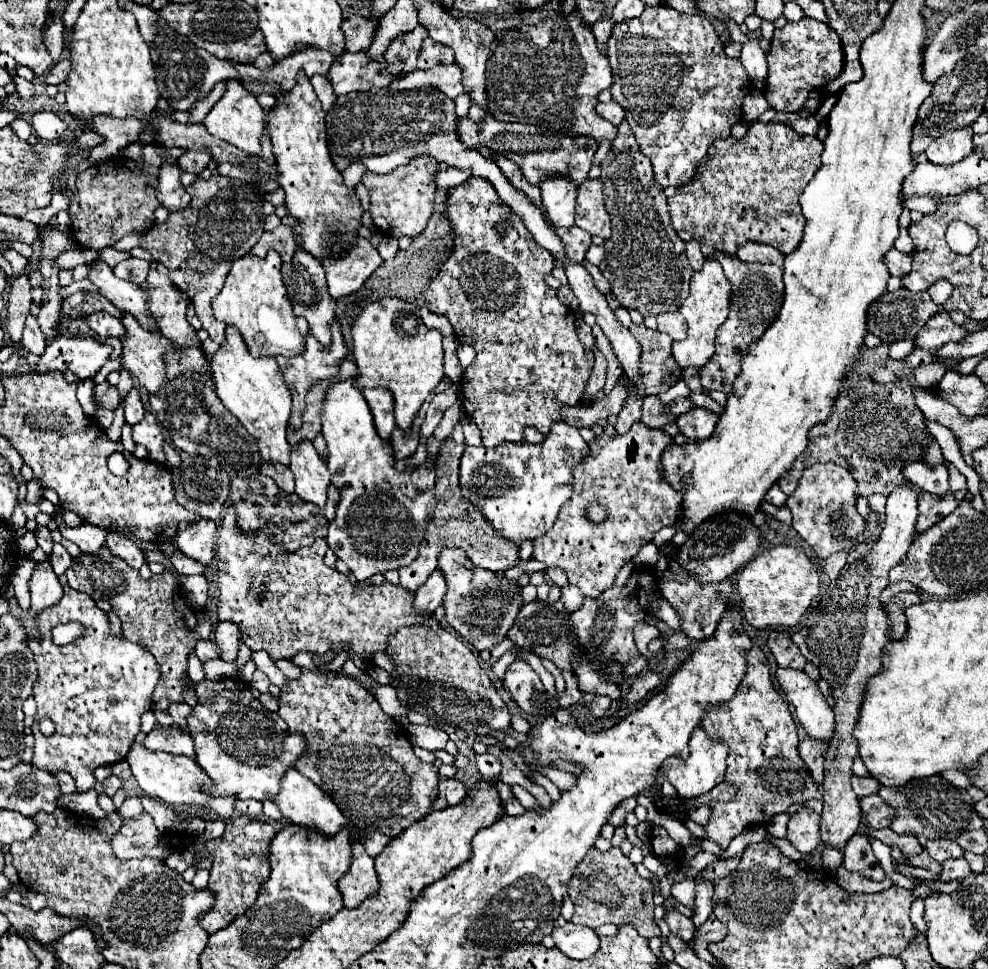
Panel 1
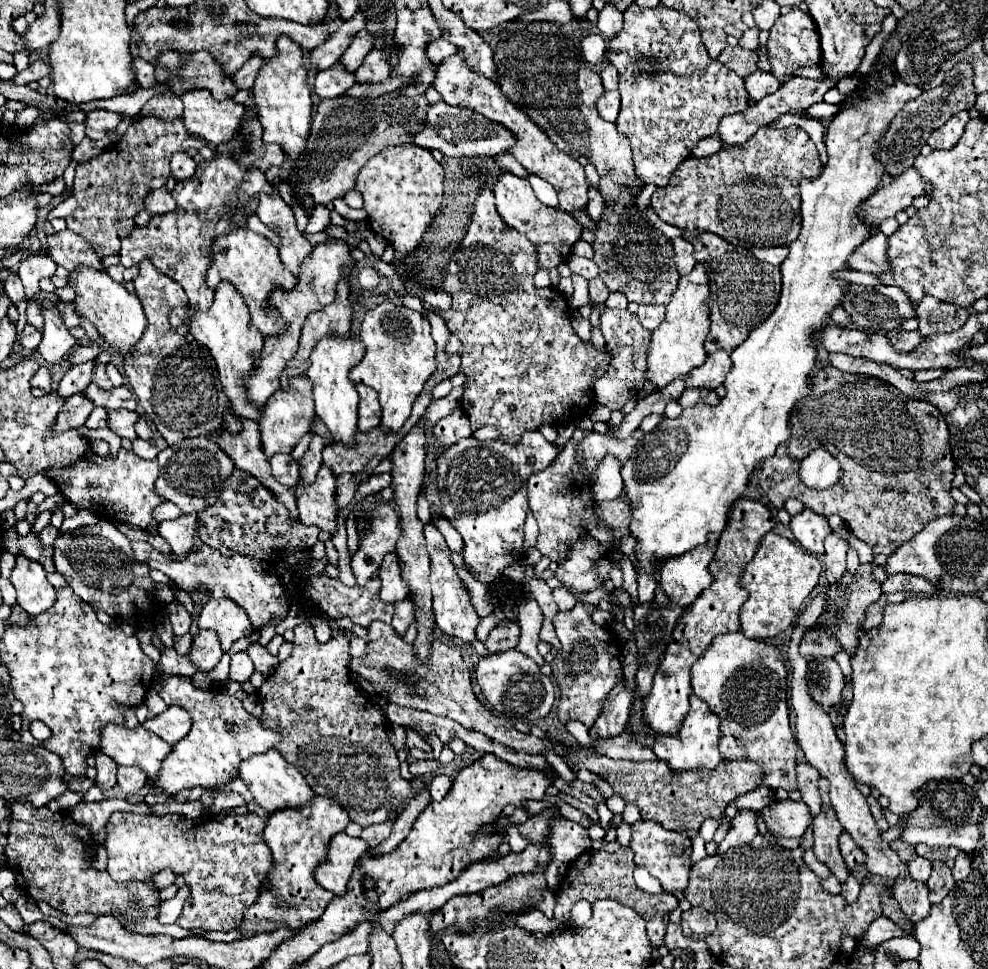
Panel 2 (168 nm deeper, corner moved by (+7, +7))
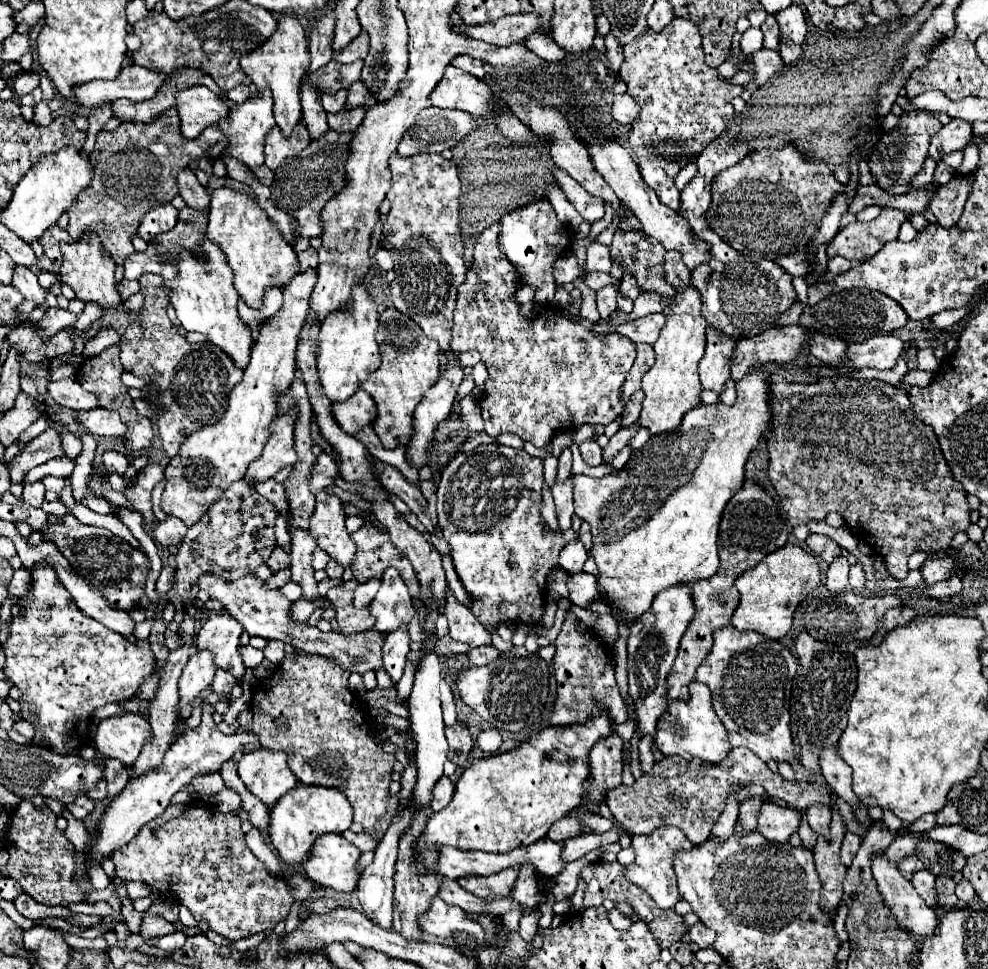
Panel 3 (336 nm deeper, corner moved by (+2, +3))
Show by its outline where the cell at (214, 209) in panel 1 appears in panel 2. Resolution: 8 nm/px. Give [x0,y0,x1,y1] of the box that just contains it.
[119,154,271,312]

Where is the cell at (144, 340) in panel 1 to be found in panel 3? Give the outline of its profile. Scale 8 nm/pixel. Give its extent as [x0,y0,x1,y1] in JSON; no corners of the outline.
[60,232,120,310]

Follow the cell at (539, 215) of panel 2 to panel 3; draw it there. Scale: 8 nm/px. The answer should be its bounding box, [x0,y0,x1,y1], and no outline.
[500,202,570,304]

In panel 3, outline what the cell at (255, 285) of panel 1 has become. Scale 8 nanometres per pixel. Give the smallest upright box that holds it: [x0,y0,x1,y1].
[206,188,298,308]

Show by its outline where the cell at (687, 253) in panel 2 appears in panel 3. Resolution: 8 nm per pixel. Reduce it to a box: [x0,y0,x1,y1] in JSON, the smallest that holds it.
[664,250,690,292]

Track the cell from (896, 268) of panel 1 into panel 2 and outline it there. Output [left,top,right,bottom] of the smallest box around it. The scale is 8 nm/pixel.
[849,232,891,274]

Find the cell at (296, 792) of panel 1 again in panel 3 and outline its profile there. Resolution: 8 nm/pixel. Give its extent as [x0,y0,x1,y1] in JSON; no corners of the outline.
[238,750,296,808]

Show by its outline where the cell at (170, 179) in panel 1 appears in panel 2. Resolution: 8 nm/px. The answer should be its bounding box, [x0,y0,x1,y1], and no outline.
[145,186,175,214]

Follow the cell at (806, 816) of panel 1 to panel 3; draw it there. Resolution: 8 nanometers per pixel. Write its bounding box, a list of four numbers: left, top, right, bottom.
[758,802,800,842]

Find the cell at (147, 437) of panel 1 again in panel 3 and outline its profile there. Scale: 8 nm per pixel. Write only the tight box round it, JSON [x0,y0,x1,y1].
[74,408,124,438]

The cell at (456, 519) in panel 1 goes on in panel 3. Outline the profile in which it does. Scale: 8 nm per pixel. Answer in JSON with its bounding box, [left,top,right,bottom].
[370,568,414,632]

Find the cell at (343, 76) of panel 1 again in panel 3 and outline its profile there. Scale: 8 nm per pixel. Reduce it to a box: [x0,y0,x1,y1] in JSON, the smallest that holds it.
[322,90,346,112]

